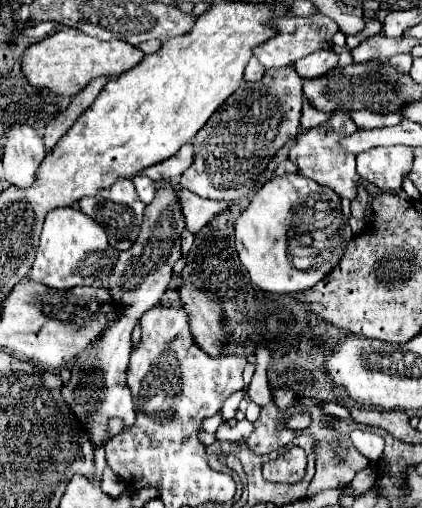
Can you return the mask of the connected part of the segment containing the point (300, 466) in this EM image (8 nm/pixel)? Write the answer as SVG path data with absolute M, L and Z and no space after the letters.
M293 446L285 450L283 454L271 458L263 466L263 478L269 482L285 482L285 484L297 484L303 480L307 468L307 454L303 448Z

